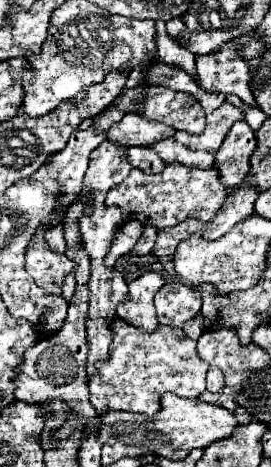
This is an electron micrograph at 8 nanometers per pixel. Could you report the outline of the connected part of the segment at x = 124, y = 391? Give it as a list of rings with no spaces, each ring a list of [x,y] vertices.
[[[118,318],[114,320],[112,332],[114,340],[110,344],[110,358],[102,364],[102,368],[98,368],[98,376],[90,380],[90,404],[98,416],[110,410],[156,416],[164,392],[198,398],[206,390],[208,364],[198,358],[196,340],[188,338],[182,328],[162,326],[154,334],[148,334],[142,328]]]

